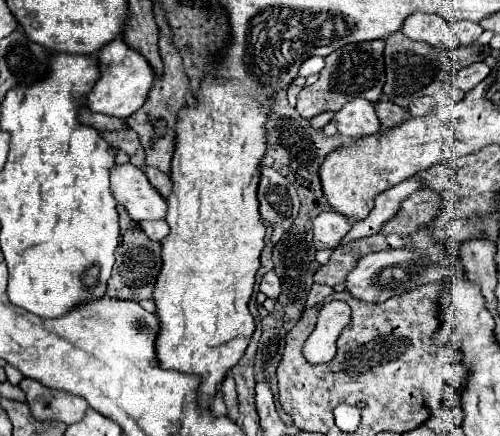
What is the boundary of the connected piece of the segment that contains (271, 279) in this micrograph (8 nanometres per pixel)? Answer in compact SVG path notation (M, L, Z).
M266 272L262 276L262 282L260 282L260 290L268 296L268 298L278 298L280 294L280 280L274 272Z

